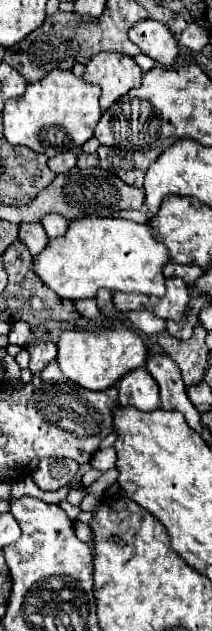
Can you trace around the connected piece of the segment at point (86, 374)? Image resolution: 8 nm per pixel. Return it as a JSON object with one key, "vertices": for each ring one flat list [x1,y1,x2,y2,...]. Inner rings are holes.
{"vertices":[[118,312,114,322,100,330,62,330,58,340,58,364,68,380,90,388,106,390,116,384,128,370,146,366,148,350,134,328,124,323,122,312]]}

